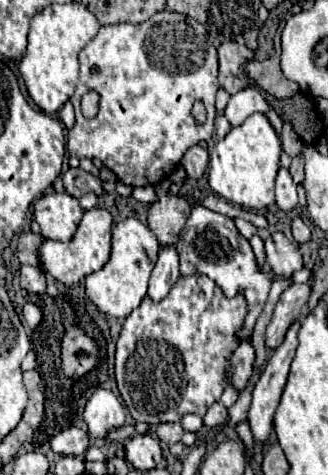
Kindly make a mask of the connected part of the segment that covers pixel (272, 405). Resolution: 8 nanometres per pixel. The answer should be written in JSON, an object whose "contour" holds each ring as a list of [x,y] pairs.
{"contour":[[[295,322],[289,328],[285,342],[273,352],[269,364],[261,372],[259,382],[255,384],[247,420],[249,420],[251,432],[253,432],[253,438],[257,444],[267,444],[267,440],[269,440],[273,414],[279,406],[279,398],[281,398],[281,392],[283,392],[285,382],[287,382],[289,366],[291,366],[291,360],[295,356],[297,332],[299,332],[299,322]]]}

